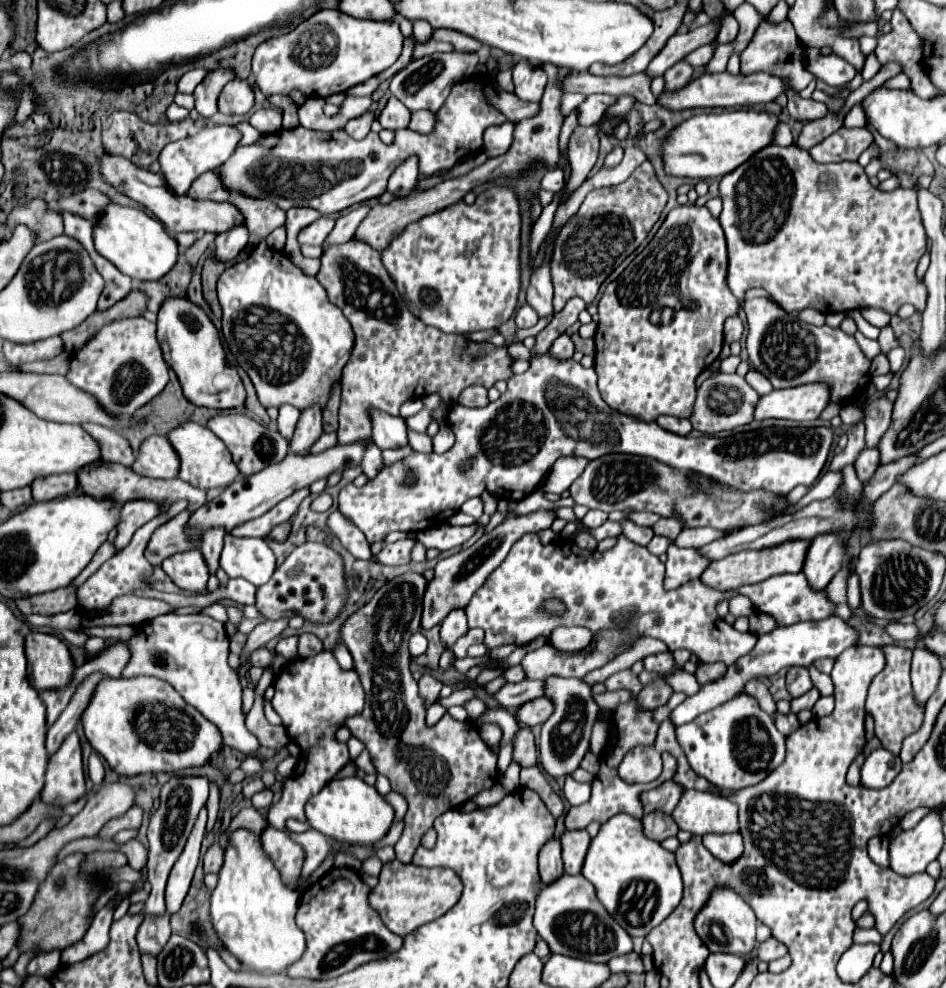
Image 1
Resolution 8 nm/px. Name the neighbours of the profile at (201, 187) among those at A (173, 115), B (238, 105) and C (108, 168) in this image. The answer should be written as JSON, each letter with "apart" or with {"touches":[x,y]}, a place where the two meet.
{"A":"apart","B":"apart","C":{"touches":[206,199]}}

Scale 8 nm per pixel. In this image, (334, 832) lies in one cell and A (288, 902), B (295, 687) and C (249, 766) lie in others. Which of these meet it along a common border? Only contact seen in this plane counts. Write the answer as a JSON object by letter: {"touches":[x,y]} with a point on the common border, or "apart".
{"A":"apart","B":{"touches":[311,797]},"C":"apart"}

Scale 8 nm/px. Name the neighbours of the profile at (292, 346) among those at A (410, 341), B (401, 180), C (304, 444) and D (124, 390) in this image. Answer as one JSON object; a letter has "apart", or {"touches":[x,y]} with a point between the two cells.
{"A":{"touches":[345,317]},"B":"apart","C":{"touches":[312,407]},"D":"apart"}

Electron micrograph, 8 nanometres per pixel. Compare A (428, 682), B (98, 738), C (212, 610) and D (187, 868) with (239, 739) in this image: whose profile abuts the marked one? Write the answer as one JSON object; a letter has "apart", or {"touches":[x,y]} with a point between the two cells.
{"A":"apart","B":{"touches":[183,699]},"C":{"touches":[213,618]},"D":"apart"}

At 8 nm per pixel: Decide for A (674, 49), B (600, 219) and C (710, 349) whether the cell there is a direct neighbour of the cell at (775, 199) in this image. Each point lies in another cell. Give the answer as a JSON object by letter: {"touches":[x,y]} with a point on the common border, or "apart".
{"A":"apart","B":"apart","C":{"touches":[727,261]}}

